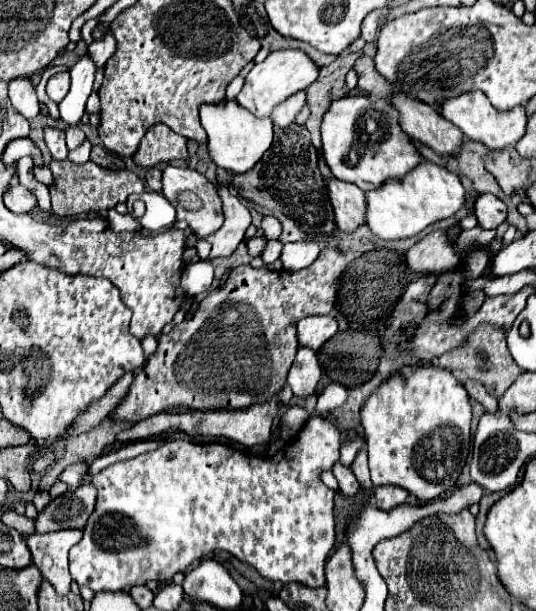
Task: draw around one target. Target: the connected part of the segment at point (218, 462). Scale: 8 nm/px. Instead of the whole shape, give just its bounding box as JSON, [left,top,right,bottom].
[70,416,340,592]

